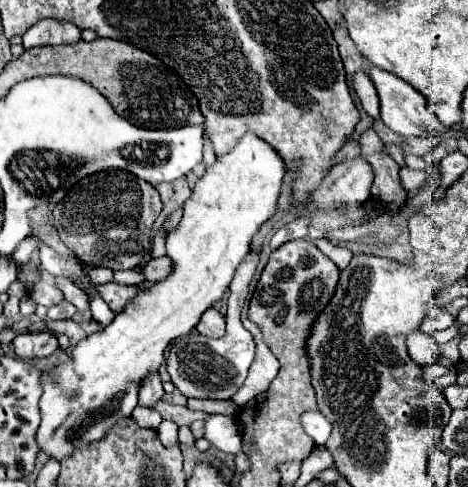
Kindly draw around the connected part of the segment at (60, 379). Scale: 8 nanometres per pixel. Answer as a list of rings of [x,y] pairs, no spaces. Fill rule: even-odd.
[[[246,134],[234,150],[224,154],[224,158],[218,158],[216,164],[206,170],[206,174],[198,180],[192,196],[184,204],[184,216],[180,224],[166,238],[166,256],[172,260],[172,272],[164,280],[154,282],[150,288],[142,288],[102,332],[80,340],[66,362],[60,362],[50,372],[42,372],[42,422],[36,432],[40,452],[62,462],[80,446],[106,438],[116,422],[132,414],[138,404],[138,390],[142,380],[160,370],[166,360],[164,352],[168,344],[174,338],[186,336],[190,330],[194,330],[200,322],[200,316],[212,308],[228,290],[240,262],[244,262],[250,252],[254,234],[278,210],[282,178],[284,162],[276,158],[276,150],[272,150],[266,142],[260,142],[260,138],[254,134]]]

